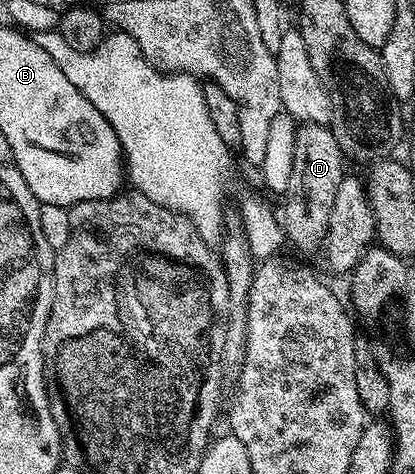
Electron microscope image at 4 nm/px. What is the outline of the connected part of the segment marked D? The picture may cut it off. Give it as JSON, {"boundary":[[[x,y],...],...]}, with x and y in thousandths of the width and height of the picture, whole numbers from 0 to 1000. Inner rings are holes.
{"boundary":[[[725,259],[716,266],[711,285],[711,352],[701,352],[701,386],[682,403],[687,435],[672,441],[672,464],[687,485],[689,511],[730,534],[776,532],[783,500],[793,494],[798,470],[798,437],[807,428],[807,409],[817,403],[817,386],[836,371],[836,333],[817,310],[814,295],[800,283],[793,264],[769,259]]]}

